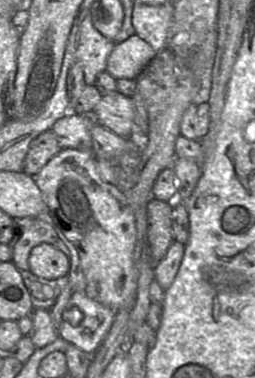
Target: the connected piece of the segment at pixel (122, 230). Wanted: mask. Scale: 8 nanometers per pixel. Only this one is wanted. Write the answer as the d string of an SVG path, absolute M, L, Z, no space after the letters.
M66 148L60 150L32 177L42 192L54 228L62 231L79 254L87 296L115 312L131 310L139 276L134 263L134 213L124 194L113 184L102 180L97 162L92 149Z

